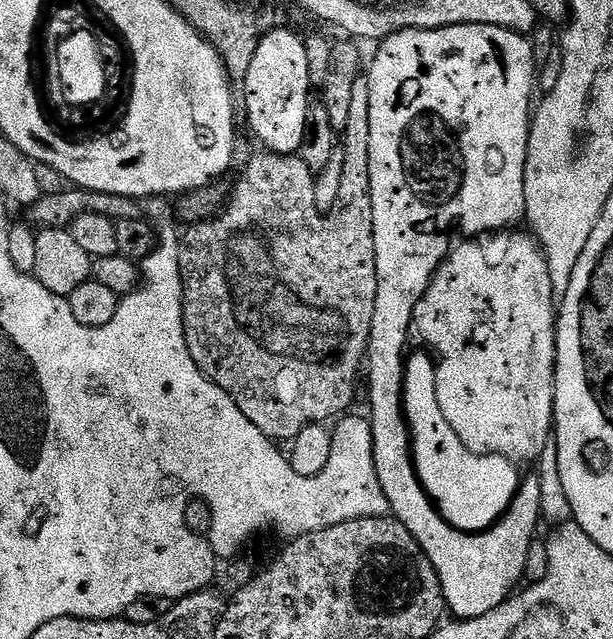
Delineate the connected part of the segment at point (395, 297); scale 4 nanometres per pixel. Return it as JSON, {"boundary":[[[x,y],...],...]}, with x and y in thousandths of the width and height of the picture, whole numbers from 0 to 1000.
{"boundary":[[[749,38],[747,41],[734,41],[732,44],[710,44],[708,47],[682,47],[670,44],[662,50],[649,50],[643,56],[633,58],[618,70],[620,75],[613,81],[613,89],[604,94],[604,111],[599,114],[597,124],[600,139],[604,141],[604,297],[607,299],[607,333],[610,335],[610,391],[613,393],[613,421],[617,423],[617,466],[613,468],[613,496],[607,499],[607,521],[600,531],[600,549],[597,552],[597,601],[600,595],[600,626],[607,631],[607,645],[604,643],[604,656],[607,660],[607,678],[610,679],[610,729],[617,736],[617,754],[623,757],[623,767],[633,781],[633,792],[638,806],[656,817],[656,823],[662,823],[662,829],[669,829],[669,836],[682,848],[682,854],[695,867],[695,873],[711,889],[711,901],[718,906],[718,922],[724,931],[724,942],[732,959],[739,958],[746,972],[772,970],[773,967],[786,967],[786,961],[799,961],[799,955],[806,955],[812,948],[819,948],[819,942],[837,931],[842,912],[850,912],[855,908],[855,887],[858,886],[858,861],[865,861],[868,853],[868,837],[871,836],[873,818],[881,812],[881,793],[884,792],[884,761],[881,751],[861,751],[861,757],[855,757],[855,770],[848,770],[848,782],[842,782],[842,789],[835,789],[835,801],[829,801],[829,789],[803,789],[803,782],[796,782],[796,770],[790,770],[790,714],[796,714],[796,707],[777,707],[770,701],[763,701],[763,695],[750,692],[750,685],[744,682],[744,676],[728,667],[724,651],[721,651],[721,631],[718,631],[718,582],[724,571],[723,551],[711,545],[711,538],[698,532],[692,526],[690,513],[685,513],[684,487],[685,477],[698,466],[698,459],[705,457],[710,449],[706,437],[711,433],[711,426],[716,424],[718,415],[729,407],[731,399],[741,388],[736,363],[752,363],[752,371],[757,372],[781,372],[791,366],[808,366],[817,360],[834,358],[847,344],[853,346],[858,338],[858,297],[855,296],[855,274],[858,272],[858,247],[861,246],[861,202],[868,197],[868,185],[871,180],[871,156],[868,163],[868,136],[874,131],[874,119],[878,125],[878,108],[873,100],[873,91],[868,86],[869,70],[865,67],[860,55],[847,50],[834,50],[824,44],[812,41],[786,41],[785,38]]]}

